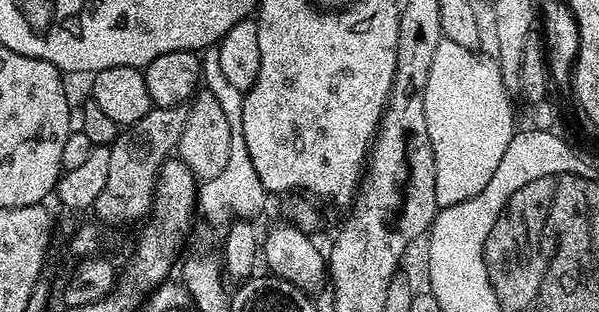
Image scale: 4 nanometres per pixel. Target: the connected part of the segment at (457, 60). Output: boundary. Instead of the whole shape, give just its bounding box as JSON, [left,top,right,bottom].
[426,40,514,208]

